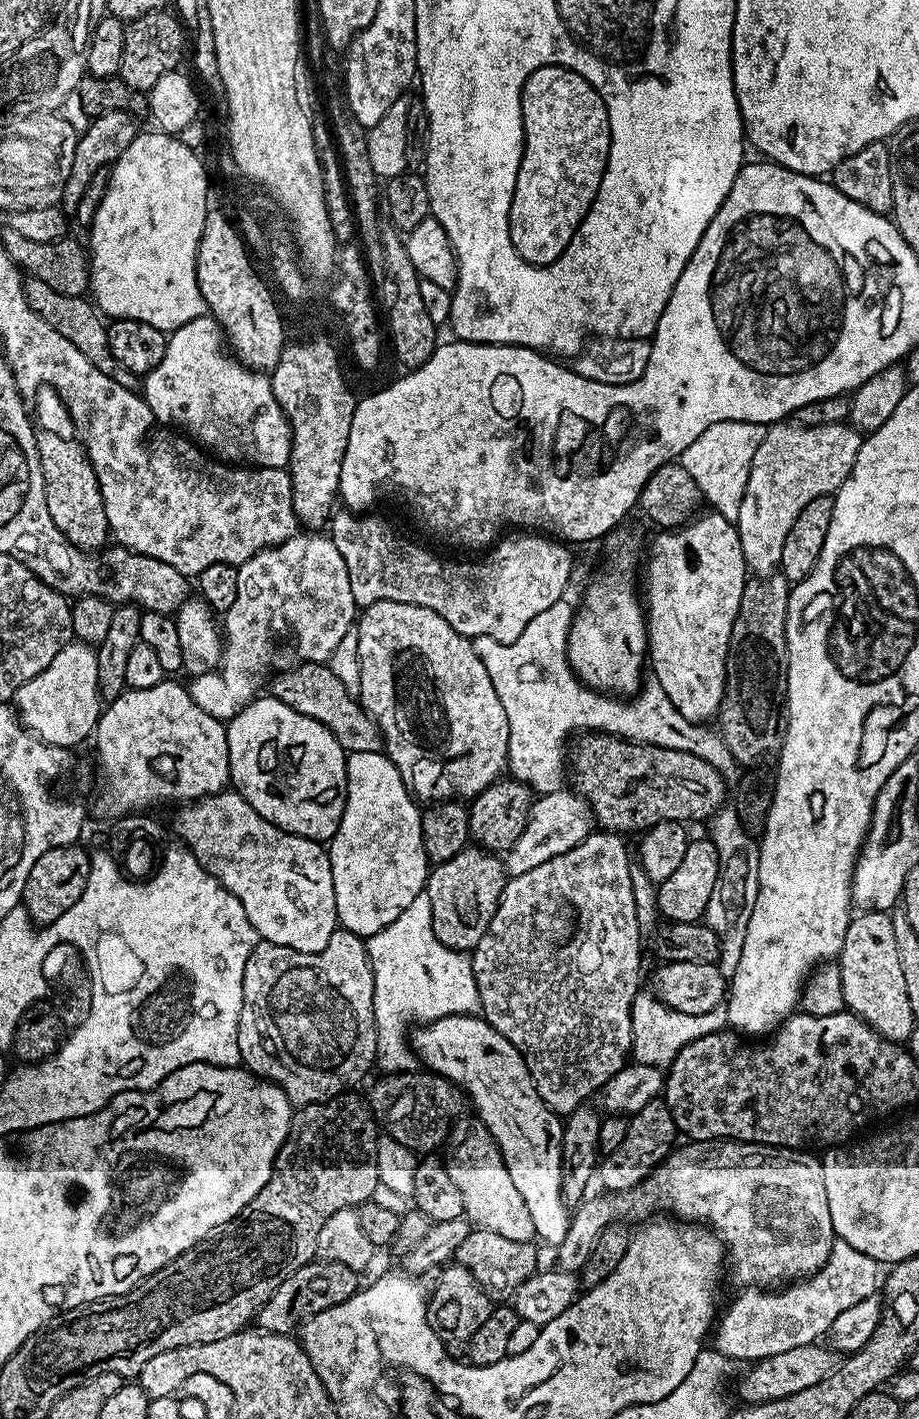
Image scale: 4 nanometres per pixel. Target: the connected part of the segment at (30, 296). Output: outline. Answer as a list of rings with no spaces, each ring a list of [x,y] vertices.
[[[32,277],[25,279],[24,293],[32,309],[46,322],[50,322],[50,326],[54,326],[54,330],[58,330],[62,338],[74,342],[74,346],[78,346],[78,350],[82,350],[82,354],[86,354],[86,358],[90,358],[90,362],[94,362],[94,366],[98,366],[98,370],[102,370],[106,378],[114,378],[114,382],[130,389],[137,387],[137,373],[126,370],[126,366],[122,366],[122,362],[118,362],[118,358],[110,354],[108,324],[102,319],[101,313],[91,299],[84,296],[58,294],[46,282]]]

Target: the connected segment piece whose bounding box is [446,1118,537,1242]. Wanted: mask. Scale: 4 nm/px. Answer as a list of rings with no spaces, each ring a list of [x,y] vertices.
[[[468,1119],[457,1120],[446,1141],[446,1163],[450,1182],[454,1182],[454,1186],[458,1186],[458,1194],[462,1194],[464,1216],[476,1228],[502,1234],[502,1238],[510,1238],[514,1242],[535,1241],[537,1235],[534,1222],[530,1222],[526,1202],[522,1202],[522,1194],[518,1194],[514,1181],[510,1179],[500,1147],[492,1141],[492,1135],[479,1119]]]

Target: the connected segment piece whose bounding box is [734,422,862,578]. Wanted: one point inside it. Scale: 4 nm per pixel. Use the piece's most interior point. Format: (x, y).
(794, 465)

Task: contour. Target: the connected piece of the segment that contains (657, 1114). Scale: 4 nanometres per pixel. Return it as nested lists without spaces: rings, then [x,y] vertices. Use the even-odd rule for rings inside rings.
[[[660,1098],[654,1102],[646,1102],[642,1110],[638,1110],[630,1117],[622,1146],[607,1153],[599,1161],[598,1184],[600,1180],[601,1186],[604,1187],[601,1189],[608,1192],[628,1192],[631,1188],[637,1188],[663,1162],[664,1157],[673,1151],[676,1139],[678,1139],[676,1123],[668,1105]]]

